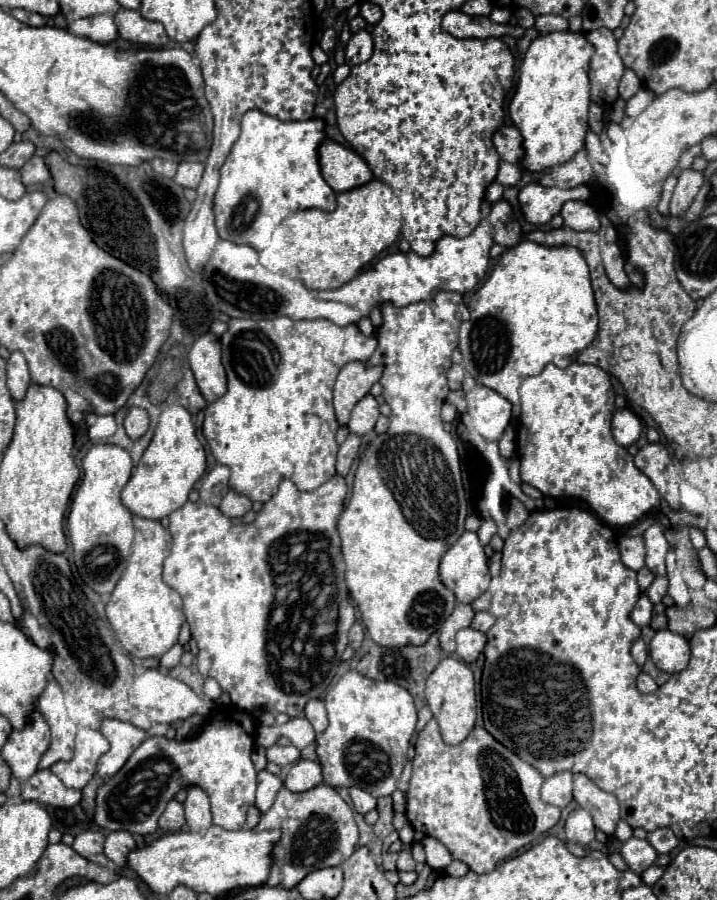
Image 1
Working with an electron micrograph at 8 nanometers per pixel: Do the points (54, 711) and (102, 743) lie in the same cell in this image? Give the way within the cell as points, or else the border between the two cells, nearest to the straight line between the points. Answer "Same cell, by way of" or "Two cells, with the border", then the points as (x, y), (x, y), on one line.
Two cells, with the border (50, 769), (52, 767), (52, 764), (61, 761), (68, 761), (73, 758), (75, 737), (78, 728)

